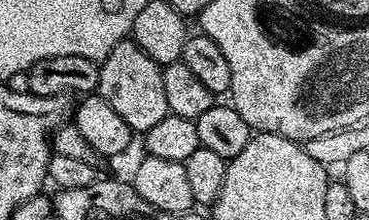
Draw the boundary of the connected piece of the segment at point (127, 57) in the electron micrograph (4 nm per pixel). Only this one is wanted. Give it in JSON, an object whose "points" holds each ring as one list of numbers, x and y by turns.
{"points":[[131,37,118,41,114,49,100,63,100,85,98,93,130,125,134,133,149,131,162,117,169,115,166,105,166,89,162,86,164,67,156,63]]}

